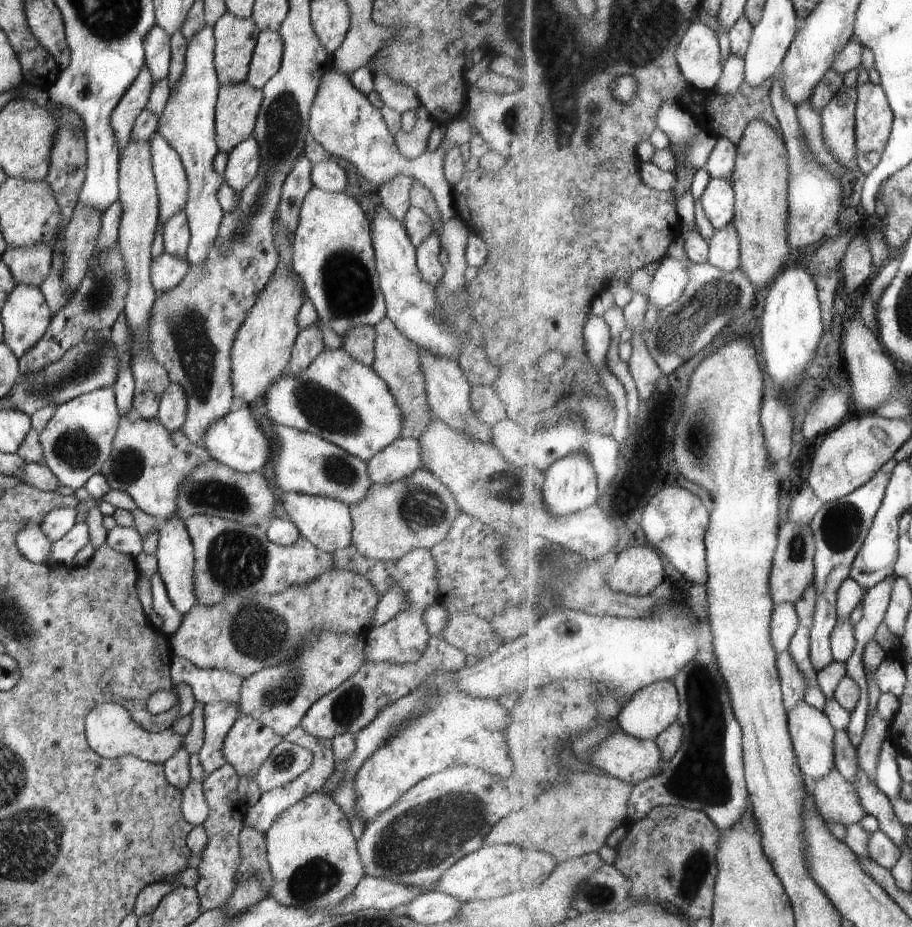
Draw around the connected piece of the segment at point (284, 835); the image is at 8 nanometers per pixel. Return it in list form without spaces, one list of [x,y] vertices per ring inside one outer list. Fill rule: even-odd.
[[[323,790],[308,794],[284,810],[265,837],[266,858],[272,874],[270,897],[282,906],[334,910],[365,876],[350,823]]]

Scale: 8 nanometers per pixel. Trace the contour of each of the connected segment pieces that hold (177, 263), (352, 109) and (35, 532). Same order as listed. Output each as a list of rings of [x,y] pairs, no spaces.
[[[167,253],[154,258],[150,265],[150,282],[156,292],[166,292],[174,288],[188,271],[189,262]]]
[[[330,64],[314,96],[307,130],[326,152],[329,152],[331,156],[352,162],[358,173],[366,180],[370,180],[374,186],[390,184],[400,174],[412,176],[432,192],[442,220],[457,217],[452,185],[446,180],[442,162],[444,162],[444,154],[448,146],[462,146],[472,140],[474,132],[466,120],[457,119],[447,125],[444,140],[434,152],[427,152],[423,158],[408,160],[396,148],[395,136],[392,136],[390,130],[386,128],[381,111],[376,110],[368,102],[367,95],[352,86],[348,75],[336,72],[336,68]]]
[[[26,524],[18,534],[16,534],[16,546],[20,554],[36,564],[48,563],[48,552],[52,550],[52,542],[38,524]]]

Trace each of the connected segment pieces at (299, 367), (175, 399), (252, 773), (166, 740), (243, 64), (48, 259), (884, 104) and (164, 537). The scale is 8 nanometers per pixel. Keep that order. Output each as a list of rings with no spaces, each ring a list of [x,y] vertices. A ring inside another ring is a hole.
[[[310,324],[308,328],[299,329],[286,374],[296,377],[298,372],[302,372],[302,370],[306,370],[306,368],[310,366],[310,362],[312,362],[322,350],[325,350],[324,340],[322,340],[320,330],[318,330],[314,324]]]
[[[170,382],[168,388],[162,393],[157,420],[168,430],[174,432],[184,424],[188,410],[188,402],[186,394],[182,390],[182,386],[178,386],[176,382]]]
[[[239,713],[224,740],[224,758],[241,778],[256,778],[260,766],[266,762],[274,747],[282,742],[271,728],[258,719]]]
[[[104,703],[94,706],[85,718],[85,734],[87,741],[96,754],[107,759],[120,758],[120,756],[136,756],[143,761],[164,764],[170,760],[182,742],[182,736],[174,732],[174,724],[164,732],[146,732],[132,720],[128,710],[116,703]]]
[[[230,12],[214,24],[214,66],[219,86],[246,81],[260,33],[251,18],[236,18]]]
[[[42,243],[28,248],[7,246],[1,259],[16,284],[40,288],[52,270],[53,247]]]
[[[869,83],[858,87],[859,99],[857,106],[857,145],[858,166],[867,176],[881,164],[882,157],[889,145],[893,124],[895,123],[895,112],[890,104],[889,95],[882,84]]]
[[[172,516],[170,520],[159,523],[157,529],[158,546],[154,554],[157,560],[157,571],[160,578],[164,580],[164,588],[172,606],[184,617],[197,602],[194,594],[195,552],[192,539],[178,516]]]

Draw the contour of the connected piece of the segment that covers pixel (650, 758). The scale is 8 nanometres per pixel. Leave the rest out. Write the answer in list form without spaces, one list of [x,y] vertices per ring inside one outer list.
[[[626,731],[616,732],[612,734],[612,738],[606,740],[606,748],[604,744],[594,750],[594,754],[590,754],[593,764],[604,770],[609,775],[620,778],[622,782],[628,782],[628,784],[640,784],[640,782],[646,782],[654,776],[658,776],[662,772],[662,768],[668,763],[664,760],[664,754],[662,754],[662,748],[655,740],[640,740],[634,736],[630,736]]]

